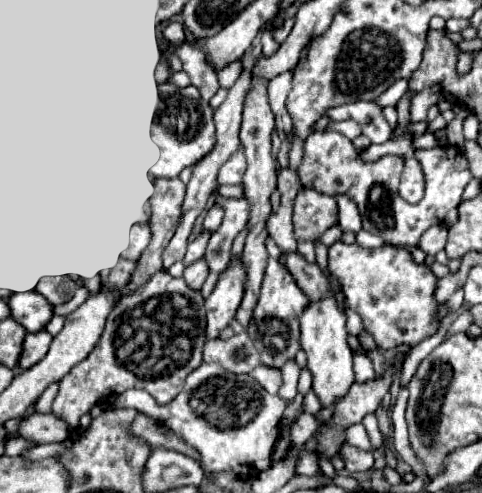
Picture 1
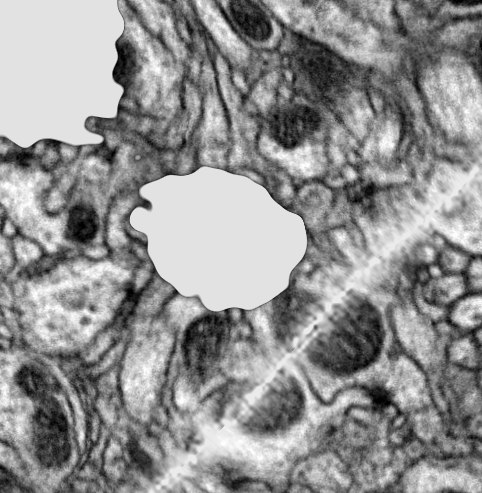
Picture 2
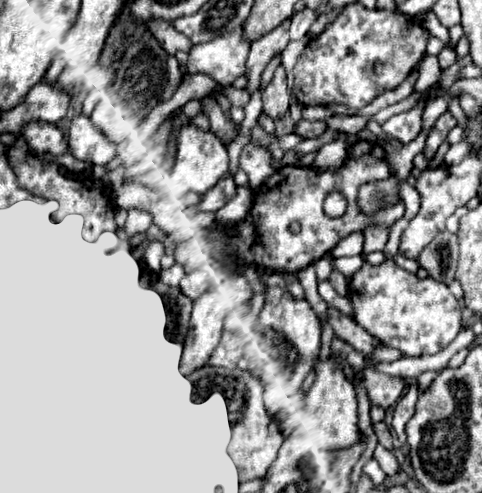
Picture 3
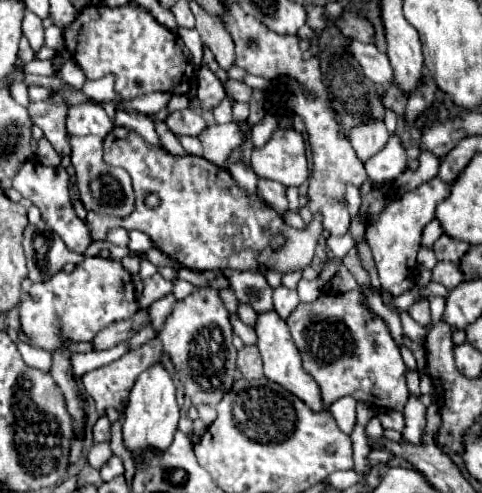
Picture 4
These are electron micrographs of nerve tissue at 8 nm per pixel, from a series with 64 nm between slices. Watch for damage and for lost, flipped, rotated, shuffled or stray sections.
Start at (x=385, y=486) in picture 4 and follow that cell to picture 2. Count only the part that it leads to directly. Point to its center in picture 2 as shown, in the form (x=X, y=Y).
(x=459, y=488)

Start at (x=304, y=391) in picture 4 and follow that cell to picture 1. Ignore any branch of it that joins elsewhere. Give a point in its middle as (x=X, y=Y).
(x=224, y=301)

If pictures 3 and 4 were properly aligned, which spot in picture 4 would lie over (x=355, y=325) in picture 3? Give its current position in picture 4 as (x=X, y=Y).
(x=131, y=317)

